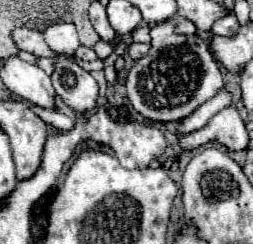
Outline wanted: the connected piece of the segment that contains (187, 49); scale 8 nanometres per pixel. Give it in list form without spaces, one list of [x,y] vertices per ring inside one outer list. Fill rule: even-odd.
[[[174,19],[152,27],[152,49],[146,57],[136,61],[126,77],[128,99],[132,107],[152,121],[180,121],[212,99],[220,89],[222,73],[214,61],[210,47],[200,37],[186,37],[174,33]]]

